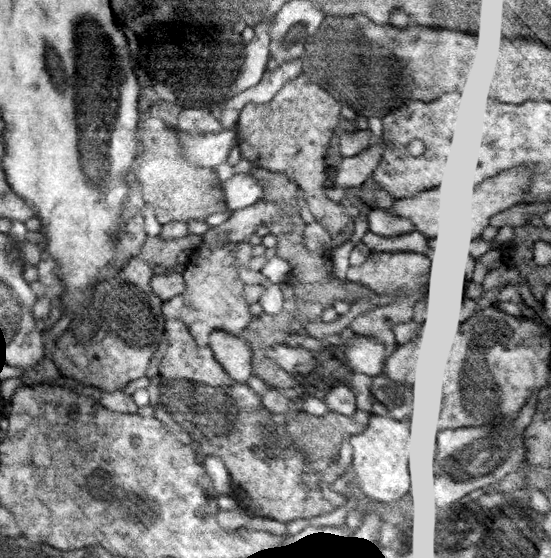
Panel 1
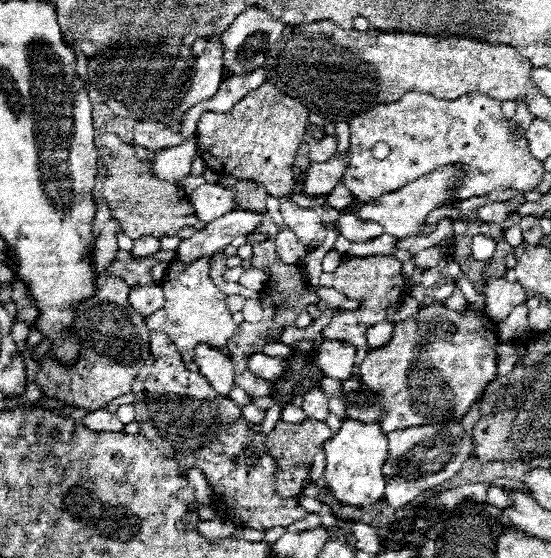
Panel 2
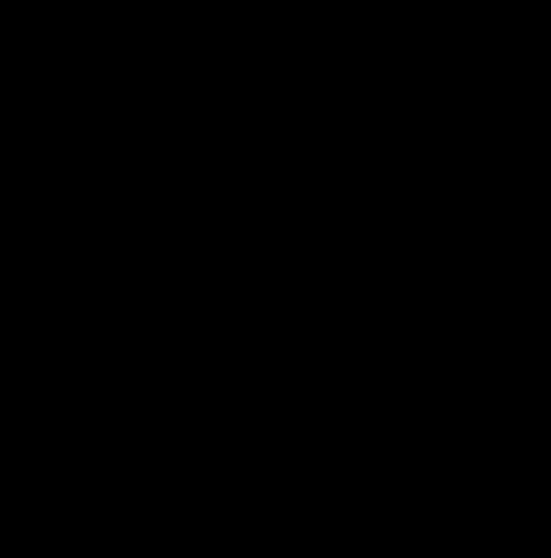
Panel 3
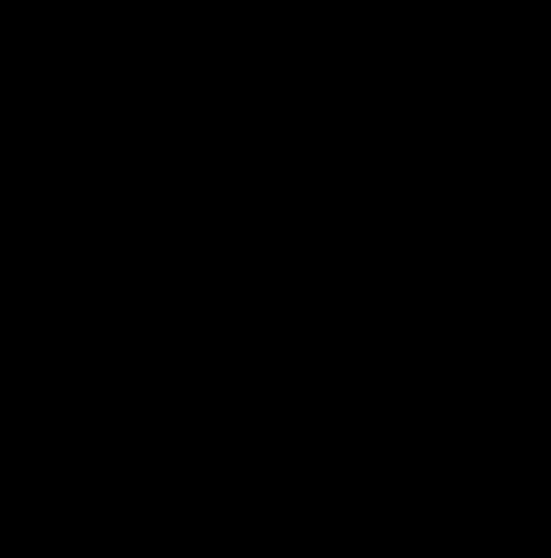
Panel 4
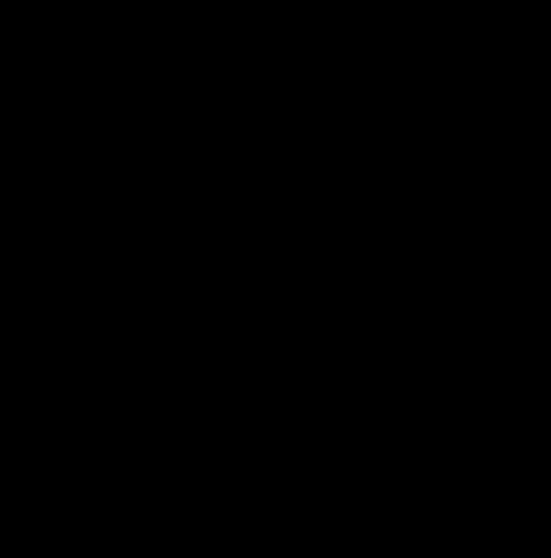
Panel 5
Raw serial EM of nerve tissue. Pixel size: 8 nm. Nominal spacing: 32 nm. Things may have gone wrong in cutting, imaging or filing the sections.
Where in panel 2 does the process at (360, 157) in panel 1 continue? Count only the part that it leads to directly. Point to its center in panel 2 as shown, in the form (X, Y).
(321, 179)

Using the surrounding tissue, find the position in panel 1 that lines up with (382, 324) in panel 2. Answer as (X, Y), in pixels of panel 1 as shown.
(411, 322)

